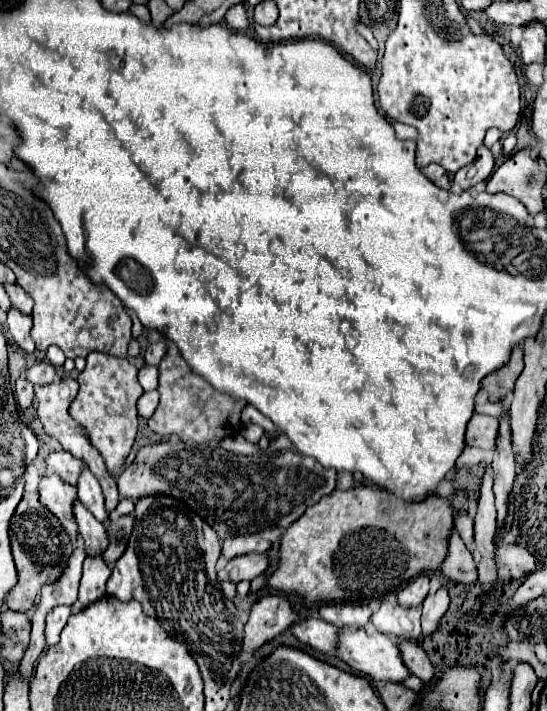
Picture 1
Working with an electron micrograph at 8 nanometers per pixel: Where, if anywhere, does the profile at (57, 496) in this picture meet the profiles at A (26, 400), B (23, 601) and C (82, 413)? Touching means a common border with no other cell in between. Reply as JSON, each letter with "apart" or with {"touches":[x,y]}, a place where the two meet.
{"A":"apart","B":{"touches":[53,515]},"C":"apart"}

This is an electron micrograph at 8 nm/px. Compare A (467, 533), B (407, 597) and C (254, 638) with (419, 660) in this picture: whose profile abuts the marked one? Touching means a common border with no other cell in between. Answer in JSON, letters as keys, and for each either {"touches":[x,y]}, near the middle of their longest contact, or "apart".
{"A":"apart","B":"apart","C":"apart"}

